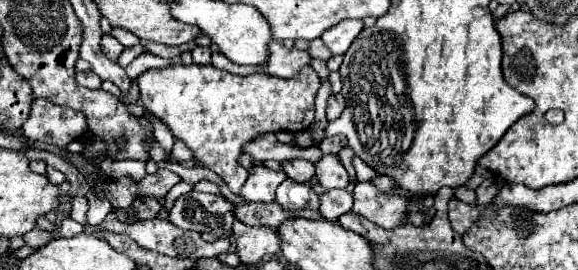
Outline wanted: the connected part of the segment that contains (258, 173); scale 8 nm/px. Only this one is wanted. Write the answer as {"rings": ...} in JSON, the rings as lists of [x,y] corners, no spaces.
{"rings":[[[257,163],[249,169],[249,179],[239,191],[239,197],[245,201],[275,201],[275,189],[283,179],[283,171],[271,171]]]}

